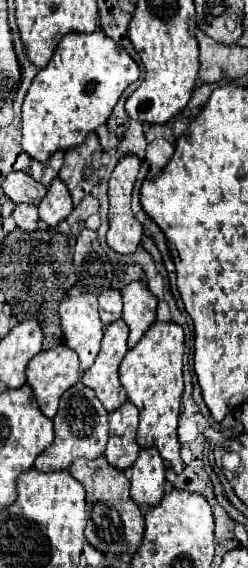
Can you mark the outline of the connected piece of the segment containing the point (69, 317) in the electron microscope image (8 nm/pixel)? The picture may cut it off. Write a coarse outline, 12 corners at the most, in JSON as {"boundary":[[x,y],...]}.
{"boundary":[[92,294],[60,302],[64,344],[88,370],[104,324]]}

